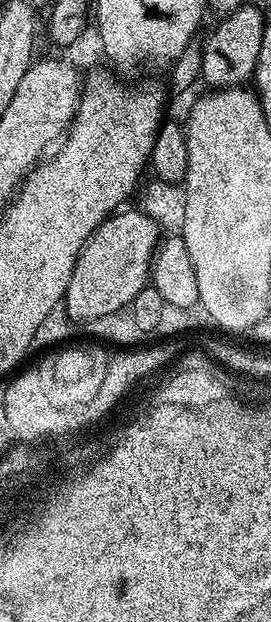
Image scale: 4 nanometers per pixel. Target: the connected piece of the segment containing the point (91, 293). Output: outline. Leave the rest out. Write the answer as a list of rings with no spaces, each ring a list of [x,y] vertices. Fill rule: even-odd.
[[[120,209],[104,220],[93,232],[73,264],[69,288],[61,306],[75,322],[88,324],[123,307],[130,307],[132,300],[149,284],[151,263],[159,249],[161,229],[142,209]]]

